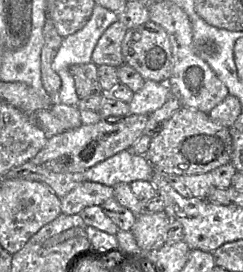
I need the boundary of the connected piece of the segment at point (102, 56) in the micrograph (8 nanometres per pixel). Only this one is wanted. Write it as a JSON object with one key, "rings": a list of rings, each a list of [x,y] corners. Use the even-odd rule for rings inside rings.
{"rings":[[[118,19],[101,35],[93,52],[91,61],[97,66],[119,67],[124,63],[122,42],[128,28]]]}

